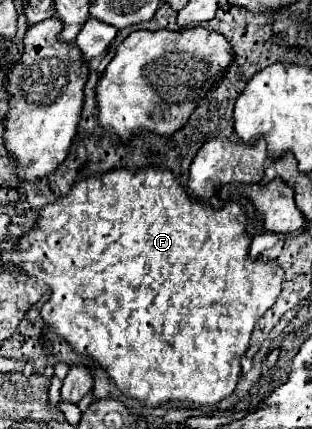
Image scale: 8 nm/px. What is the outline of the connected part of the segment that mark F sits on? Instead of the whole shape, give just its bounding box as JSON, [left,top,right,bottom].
[18,169,284,407]

